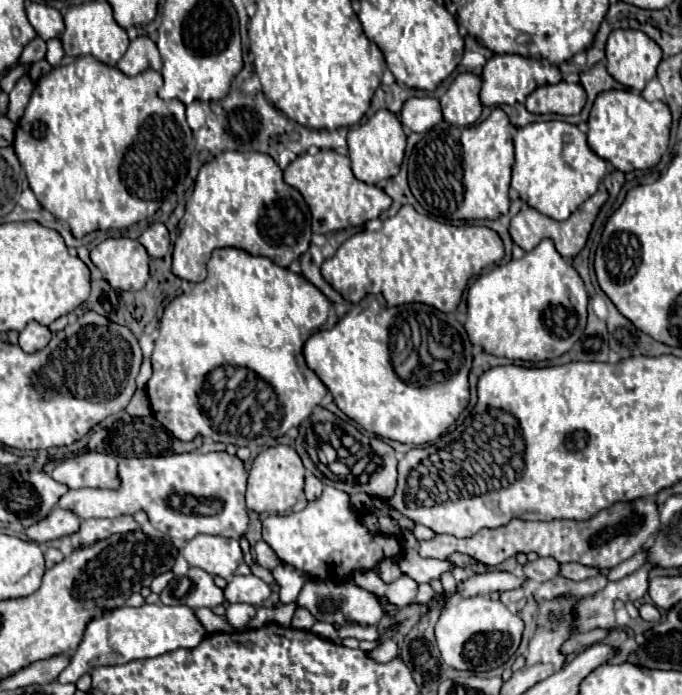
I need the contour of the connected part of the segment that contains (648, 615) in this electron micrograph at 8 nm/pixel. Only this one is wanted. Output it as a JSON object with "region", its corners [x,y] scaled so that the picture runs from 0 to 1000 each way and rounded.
{"region":[[[941,871],[941,873],[938,873],[938,888],[941,888],[944,894],[959,894],[959,896],[965,896],[965,894],[971,891],[971,882],[965,879],[962,871]]]}

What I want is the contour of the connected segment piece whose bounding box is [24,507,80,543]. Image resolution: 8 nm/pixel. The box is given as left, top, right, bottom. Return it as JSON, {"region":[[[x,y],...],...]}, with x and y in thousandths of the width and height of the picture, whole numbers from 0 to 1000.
{"region":[[[79,729],[76,738],[70,738],[70,744],[65,744],[65,750],[56,750],[53,755],[44,755],[41,761],[35,761],[35,770],[44,778],[65,781],[65,778],[91,776],[91,773],[114,764],[114,755],[117,755],[117,747],[109,738]]]}

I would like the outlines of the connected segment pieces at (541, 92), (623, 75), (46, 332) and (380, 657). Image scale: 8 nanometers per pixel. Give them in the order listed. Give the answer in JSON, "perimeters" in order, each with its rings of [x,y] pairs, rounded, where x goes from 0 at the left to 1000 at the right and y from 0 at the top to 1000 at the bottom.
{"perimeters":[[[[821,117],[815,122],[795,122],[774,137],[771,157],[777,163],[818,163],[845,165],[859,148],[859,134],[850,119]]],[[[903,42],[889,59],[891,105],[933,131],[962,111],[962,96],[971,85],[971,71],[947,50],[930,42]]],[[[47,462],[38,468],[38,473],[29,479],[29,499],[38,508],[53,508],[59,502],[65,502],[73,491],[76,479],[67,468],[59,468],[56,462]]],[[[576,919],[565,921],[559,928],[543,937],[543,947],[556,954],[566,954],[582,944],[584,931]]]]}

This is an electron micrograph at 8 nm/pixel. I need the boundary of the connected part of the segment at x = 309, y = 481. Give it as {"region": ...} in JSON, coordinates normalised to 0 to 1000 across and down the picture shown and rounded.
{"region":[[[449,681],[449,698],[446,698],[446,712],[449,712],[449,718],[452,718],[452,721],[460,721],[460,718],[472,709],[472,704],[475,704],[472,692],[469,692],[466,686],[460,686],[457,681]]]}

